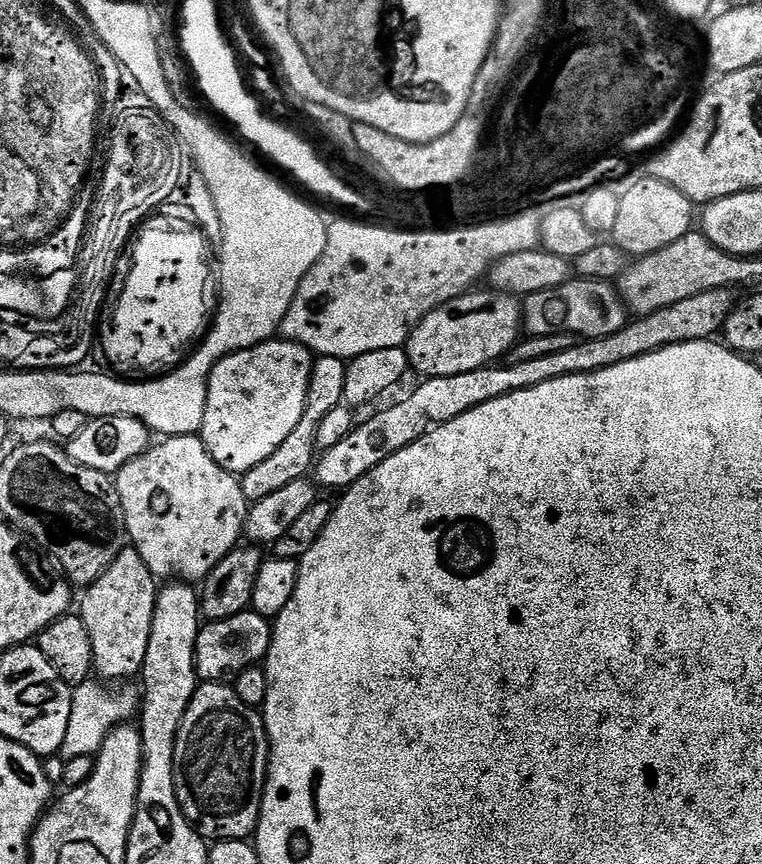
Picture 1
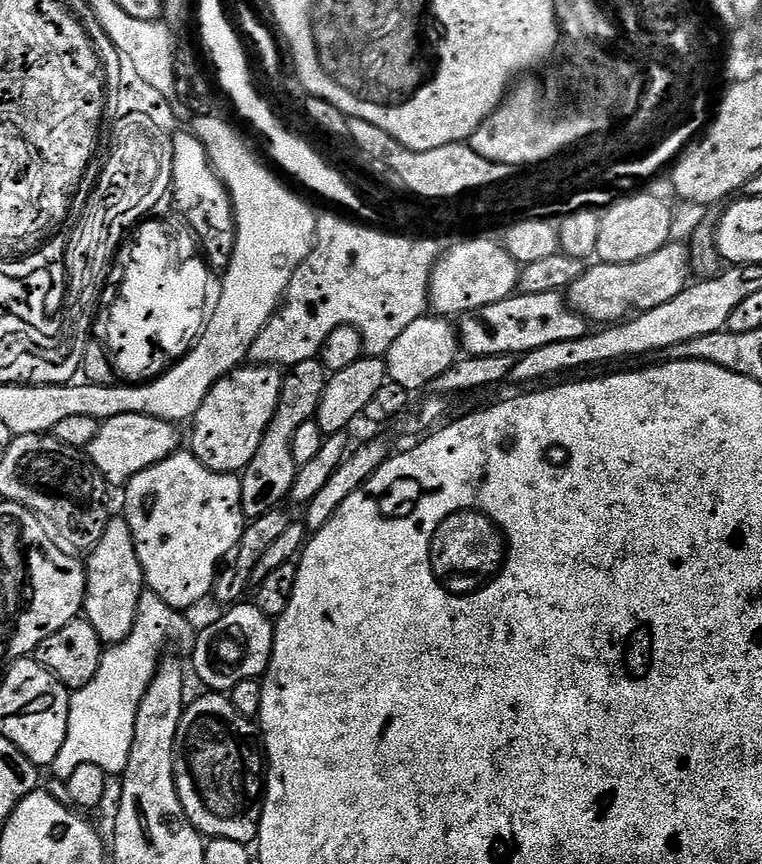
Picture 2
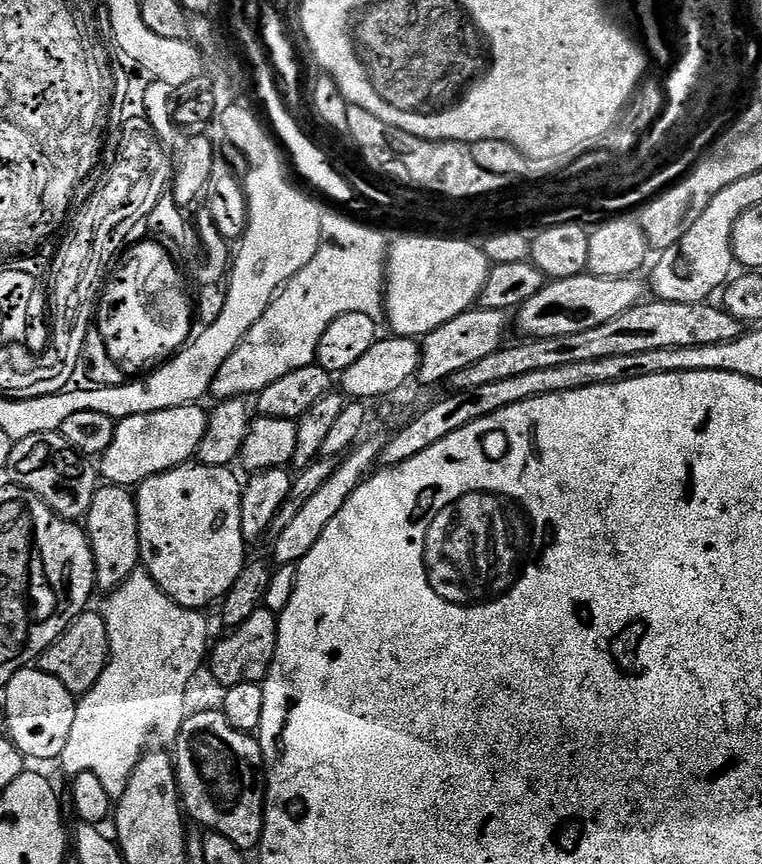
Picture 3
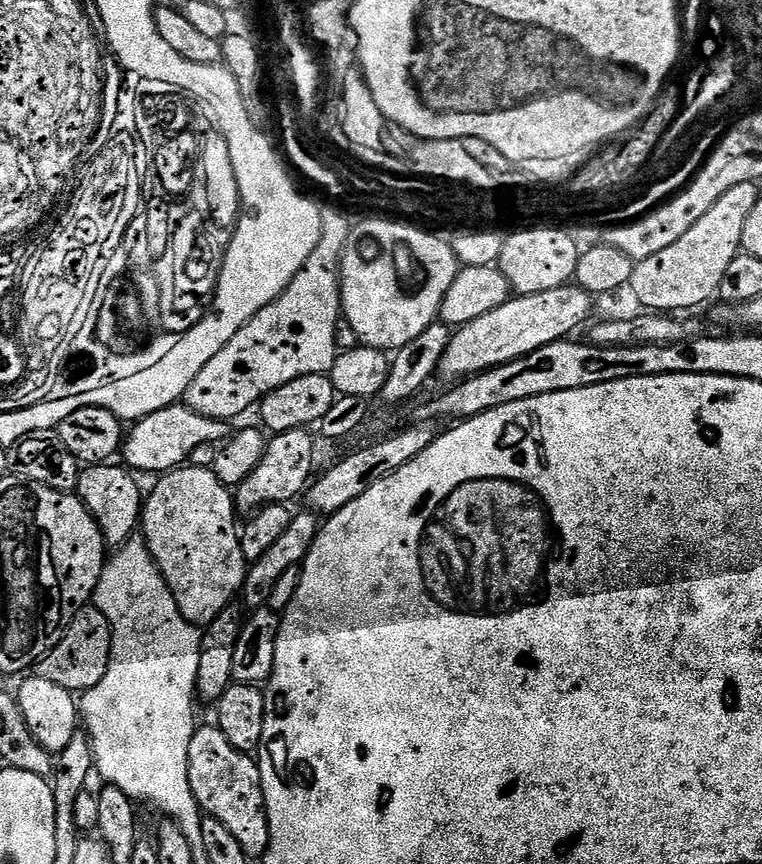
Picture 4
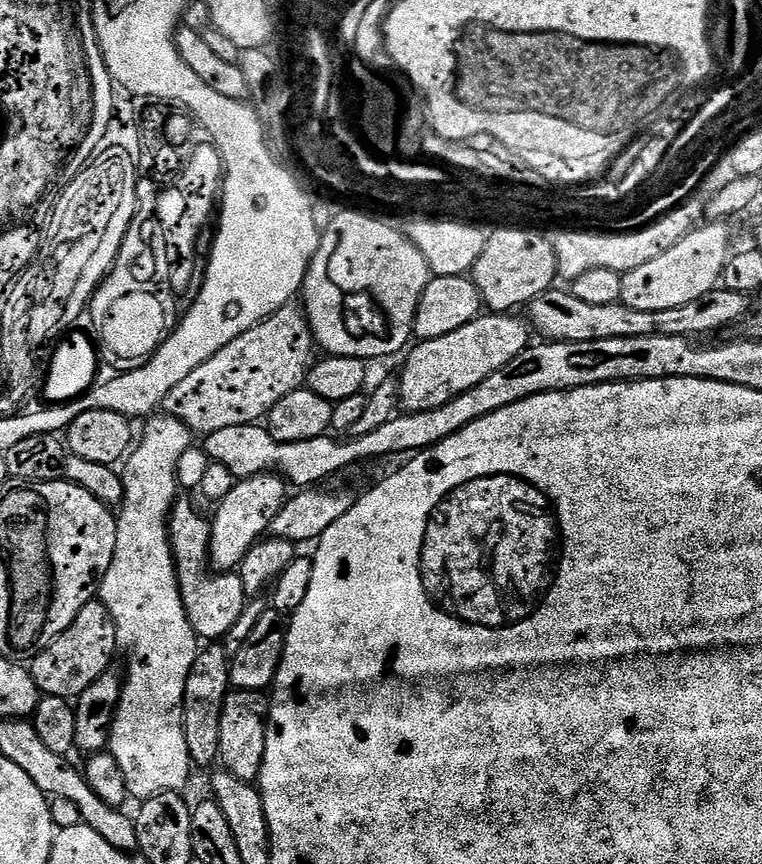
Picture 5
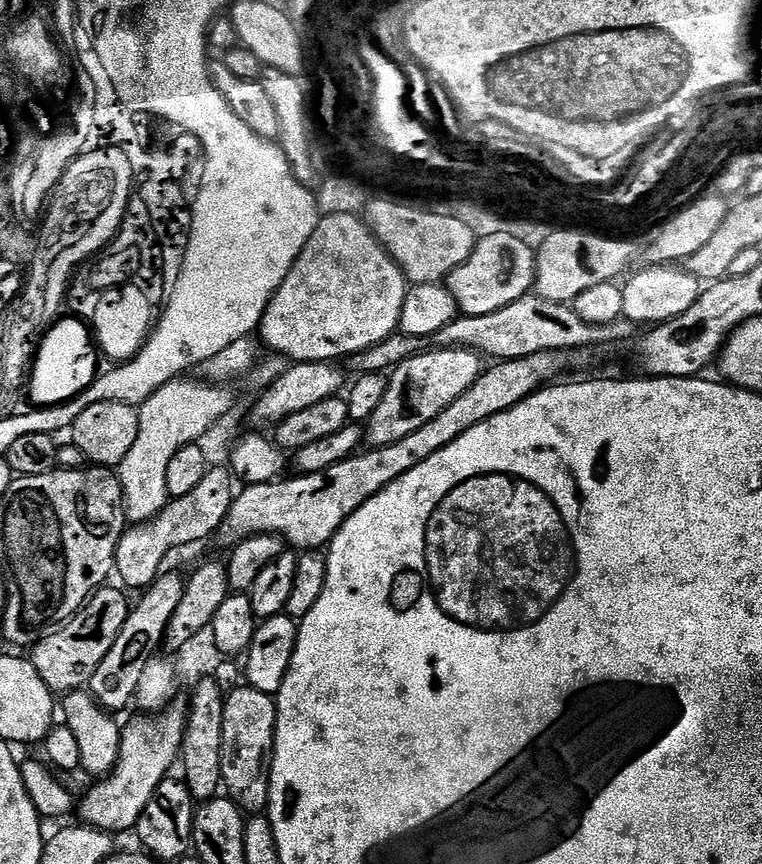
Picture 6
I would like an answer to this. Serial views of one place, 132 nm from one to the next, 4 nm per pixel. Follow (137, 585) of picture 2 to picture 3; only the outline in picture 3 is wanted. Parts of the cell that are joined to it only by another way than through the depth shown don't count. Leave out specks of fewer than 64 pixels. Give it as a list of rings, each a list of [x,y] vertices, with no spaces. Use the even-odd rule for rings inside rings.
[[[101,485],[91,503],[91,510],[84,520],[84,526],[88,538],[92,544],[92,555],[95,558],[96,566],[96,588],[101,593],[113,592],[115,588],[120,588],[130,578],[132,572],[137,571],[140,561],[140,535],[138,534],[137,506],[135,495],[127,488],[120,485]]]

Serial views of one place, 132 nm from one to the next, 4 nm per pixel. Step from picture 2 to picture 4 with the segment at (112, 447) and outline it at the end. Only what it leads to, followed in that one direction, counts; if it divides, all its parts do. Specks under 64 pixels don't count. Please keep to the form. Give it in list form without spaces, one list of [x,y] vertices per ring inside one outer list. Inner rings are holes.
[[[180,402],[135,421],[131,428],[122,444],[122,456],[128,459],[127,467],[137,473],[167,474],[181,467],[196,448],[203,444],[219,445],[230,436],[225,421],[206,418]]]

